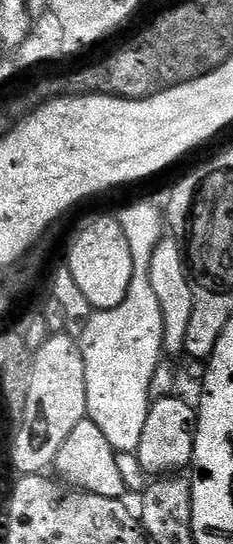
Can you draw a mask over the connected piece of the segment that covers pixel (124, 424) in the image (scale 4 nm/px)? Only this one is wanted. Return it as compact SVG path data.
M149 201L131 204L117 212L121 230L125 230L125 239L129 242L129 254L133 254L133 278L121 306L109 310L92 311L91 317L82 325L81 347L85 358L85 394L87 395L87 419L97 424L109 446L116 452L135 452L141 446L141 433L145 430L145 418L149 418L152 402L149 396L149 384L154 371L161 363L163 350L163 320L161 303L150 282L150 263L153 252L160 239L165 235L165 212Z

